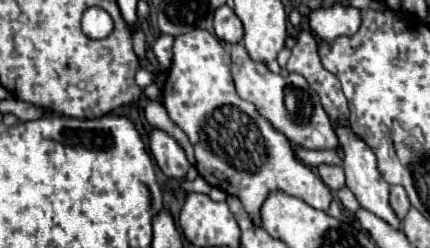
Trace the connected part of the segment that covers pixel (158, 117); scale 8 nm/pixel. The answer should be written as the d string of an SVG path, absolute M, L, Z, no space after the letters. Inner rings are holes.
M148 100L144 108L145 118L149 125L157 127L167 132L170 136L175 138L186 153L187 159L191 165L195 166L194 149L189 142L188 137L183 131L173 122L170 121L166 109L157 100ZM160 104L160 105L157 105Z

